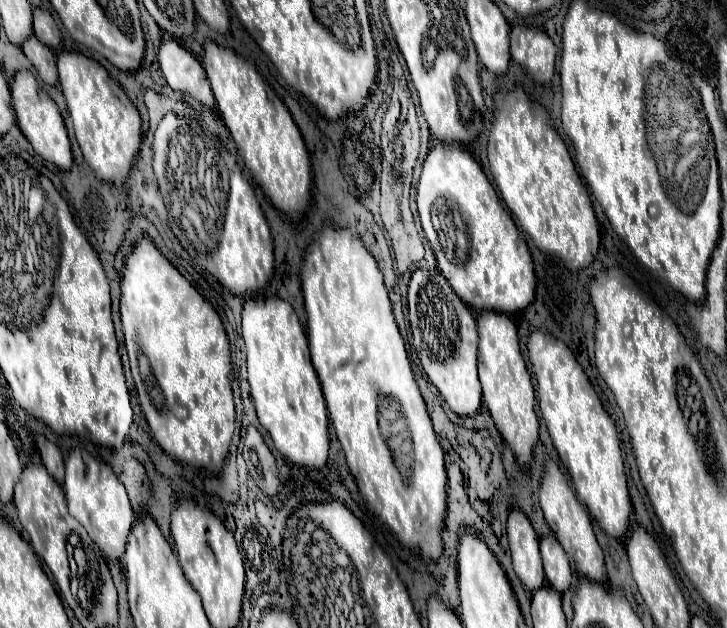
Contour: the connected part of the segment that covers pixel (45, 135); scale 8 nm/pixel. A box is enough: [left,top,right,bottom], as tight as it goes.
[10,70,72,170]

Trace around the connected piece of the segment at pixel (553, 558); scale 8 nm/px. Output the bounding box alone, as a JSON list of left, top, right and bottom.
[540,534,572,594]

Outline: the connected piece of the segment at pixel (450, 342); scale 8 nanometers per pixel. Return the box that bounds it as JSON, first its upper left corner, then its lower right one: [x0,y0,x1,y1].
[408,270,482,416]

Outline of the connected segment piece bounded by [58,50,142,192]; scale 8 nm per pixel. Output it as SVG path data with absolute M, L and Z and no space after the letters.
M62 50L58 52L58 72L84 160L98 178L112 182L114 188L126 192L128 172L132 170L142 142L142 120L136 106L126 96L122 86L92 58Z

